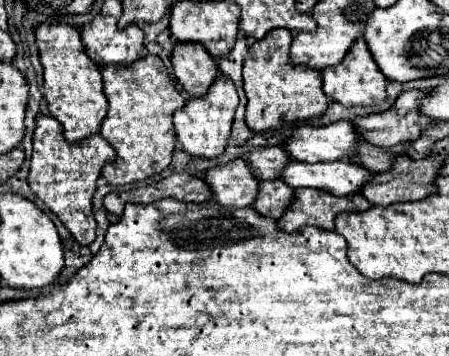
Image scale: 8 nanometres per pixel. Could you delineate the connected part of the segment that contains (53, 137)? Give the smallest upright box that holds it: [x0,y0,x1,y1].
[28,114,116,246]

